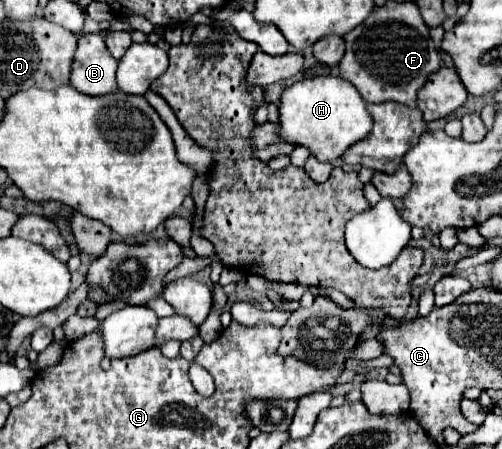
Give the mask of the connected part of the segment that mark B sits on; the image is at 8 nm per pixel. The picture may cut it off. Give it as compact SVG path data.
M86 34L78 40L70 84L86 96L106 96L118 90L118 60L110 56L100 34Z

